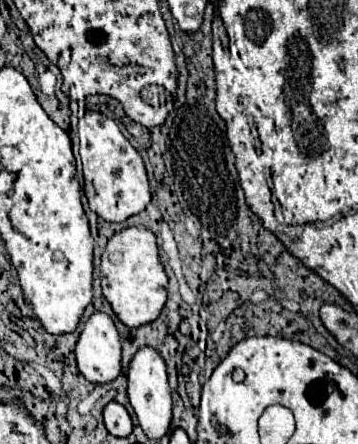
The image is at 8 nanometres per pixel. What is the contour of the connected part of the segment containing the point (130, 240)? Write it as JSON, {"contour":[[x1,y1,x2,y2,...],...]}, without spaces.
{"contour":[[129,227,109,239,101,255,101,289,127,327,141,327,159,317,167,299,167,273,159,261,155,235,149,229]]}

